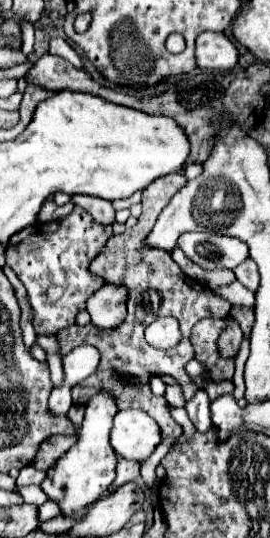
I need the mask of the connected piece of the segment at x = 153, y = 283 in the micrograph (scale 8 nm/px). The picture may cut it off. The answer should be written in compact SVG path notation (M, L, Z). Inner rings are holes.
M177 171L177 173L165 175L161 179L155 179L155 183L151 183L151 187L147 187L143 191L143 201L141 201L143 215L139 217L137 225L127 229L121 235L111 235L107 241L107 247L103 247L103 251L95 257L95 261L91 261L91 271L97 273L99 277L103 277L105 283L127 287L129 297L127 297L125 321L115 329L99 329L91 323L83 325L83 327L71 325L71 327L59 331L59 335L57 335L63 355L67 351L75 349L77 345L83 345L83 343L97 347L97 351L101 353L101 361L99 361L97 371L91 377L87 377L81 385L73 387L73 401L89 401L89 397L99 393L99 391L113 391L121 409L143 409L143 411L147 411L159 423L163 439L167 439L167 437L177 439L181 435L181 427L169 415L167 401L163 397L155 397L151 393L147 379L154 376L171 375L177 381L181 381L181 387L185 389L187 395L191 395L191 391L195 393L197 385L193 385L189 375L185 373L185 363L189 359L193 359L193 355L195 355L193 345L189 343L191 329L203 317L225 317L232 307L230 303L217 297L207 285L187 277L179 269L179 265L171 259L169 251L151 249L145 245L145 239L151 233L159 213L167 207L167 203L183 187L183 183L187 183L185 171ZM157 317L175 317L181 325L183 337L169 351L153 349L143 337L145 327Z

